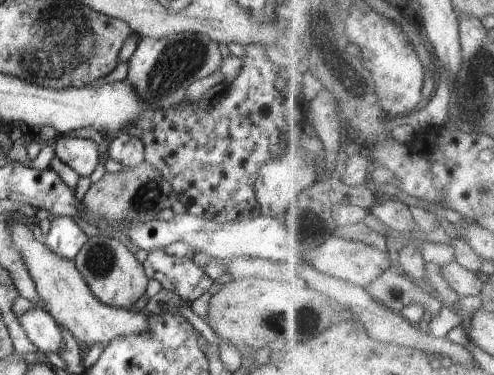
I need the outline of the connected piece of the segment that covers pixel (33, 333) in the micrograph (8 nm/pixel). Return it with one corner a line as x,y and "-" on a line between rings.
31,309
17,317
19,325
27,333
29,341
35,345
39,355
55,353
63,349
63,333
59,323
45,310

